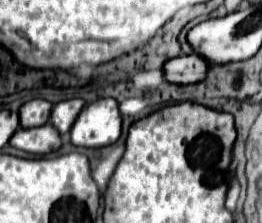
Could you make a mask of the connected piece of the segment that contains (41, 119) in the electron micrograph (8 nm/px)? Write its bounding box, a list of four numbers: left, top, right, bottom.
[20,100,52,128]

